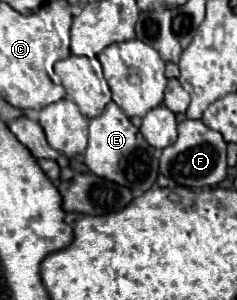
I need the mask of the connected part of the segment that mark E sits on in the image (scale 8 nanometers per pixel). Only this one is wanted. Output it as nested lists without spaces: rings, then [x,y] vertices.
[[[110,102],[98,118],[90,120],[90,140],[88,140],[84,164],[96,176],[130,188],[134,196],[142,196],[148,188],[156,184],[158,150],[152,148],[144,140],[142,132],[136,126],[132,126],[130,118],[114,102]]]

